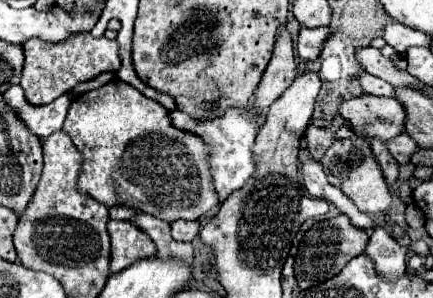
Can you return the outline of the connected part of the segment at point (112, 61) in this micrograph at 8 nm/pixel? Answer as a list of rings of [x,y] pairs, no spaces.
[[[89,32],[71,34],[69,40],[57,44],[47,44],[45,40],[31,38],[23,42],[23,50],[25,50],[25,66],[19,84],[25,90],[25,98],[35,106],[53,102],[55,98],[73,90],[77,84],[87,82],[99,76],[101,72],[117,72],[121,64],[117,40],[109,40],[105,36],[95,38]]]

